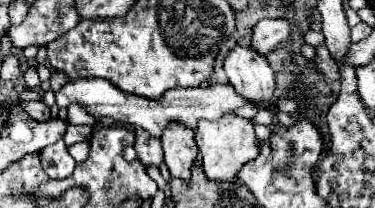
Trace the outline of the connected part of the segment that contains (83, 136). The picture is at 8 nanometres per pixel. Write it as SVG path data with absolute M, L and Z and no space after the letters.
M69 124L63 140L69 146L69 144L75 144L79 140L89 140L91 132L93 132L93 126L73 126L73 124Z

